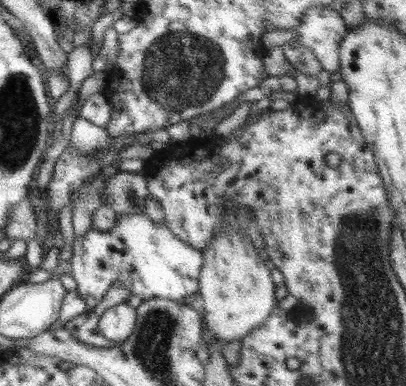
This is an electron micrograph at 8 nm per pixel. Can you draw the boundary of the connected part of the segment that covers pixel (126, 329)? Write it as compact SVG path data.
M128 303L114 305L106 309L104 314L98 318L97 329L113 345L118 347L136 326L136 309Z

